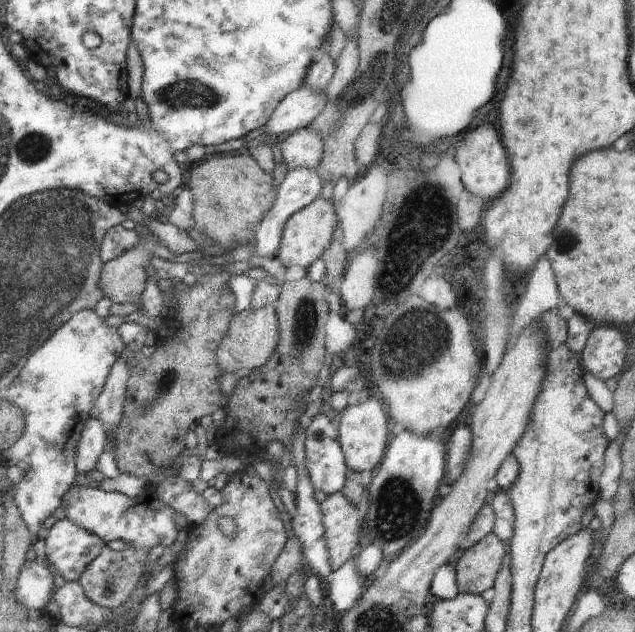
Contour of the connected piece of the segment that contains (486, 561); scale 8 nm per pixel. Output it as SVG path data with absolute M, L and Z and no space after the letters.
M493 532L465 550L455 569L459 594L482 595L492 589L507 552L508 543L502 542Z

